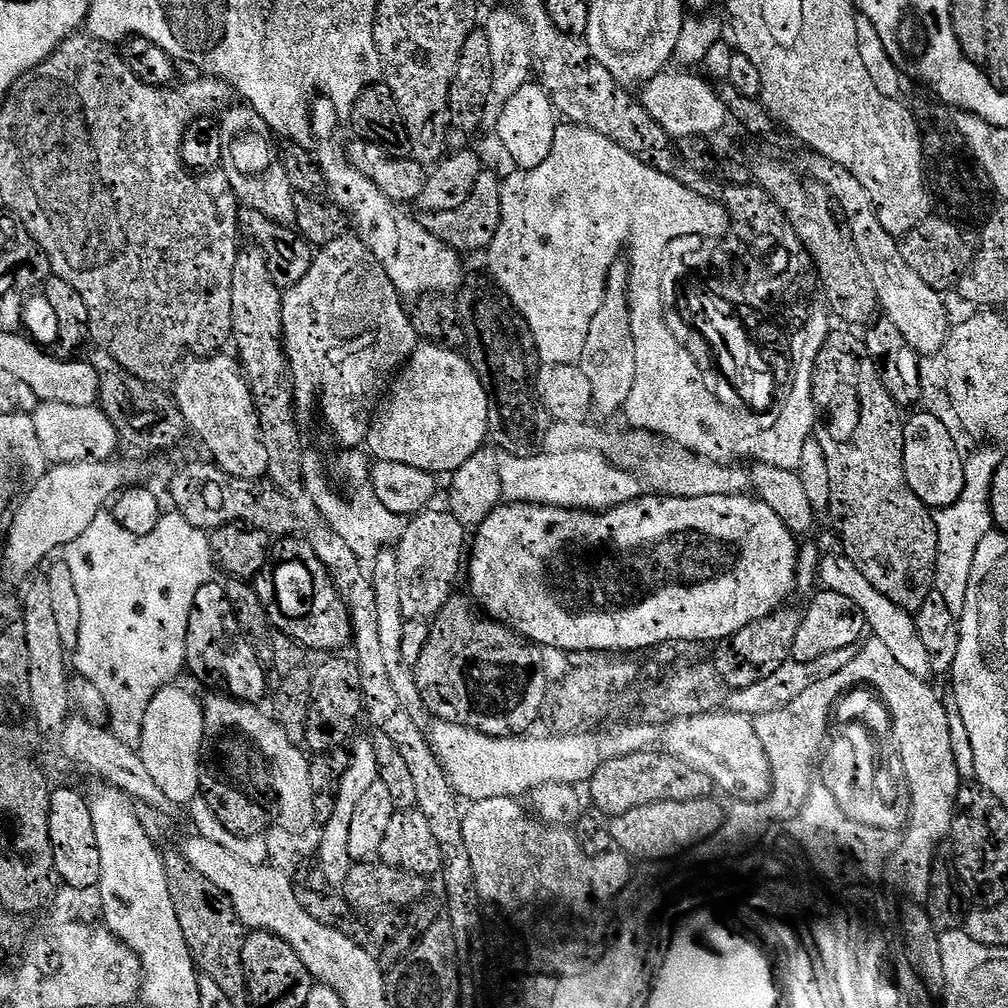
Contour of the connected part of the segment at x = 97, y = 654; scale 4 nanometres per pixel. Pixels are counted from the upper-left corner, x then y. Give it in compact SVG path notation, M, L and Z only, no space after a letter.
M178 514L171 515L161 515L157 525L144 535L129 532L115 520L100 523L100 528L92 528L92 532L88 532L88 540L96 540L96 536L100 536L100 548L104 548L104 544L108 544L108 552L104 552L104 556L96 556L96 568L104 568L104 572L84 572L84 576L80 576L80 568L76 568L76 583L70 586L71 591L76 594L76 604L80 607L80 629L76 632L76 668L80 671L79 679L92 684L94 690L98 690L98 694L102 694L102 702L111 713L117 711L122 714L126 708L136 710L136 712L143 711L152 700L152 695L159 692L161 688L171 685L175 681L172 679L180 671L183 673L186 668L184 629L188 626L188 614L193 598L196 597L198 589L208 578L204 576L214 572L214 565L209 548L209 537L206 535L205 529L190 526L190 522L186 522L186 518L182 518Z

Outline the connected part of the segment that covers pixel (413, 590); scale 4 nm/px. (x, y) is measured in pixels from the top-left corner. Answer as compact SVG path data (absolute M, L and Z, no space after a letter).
M425 510L409 519L404 528L404 533L400 536L400 541L394 544L394 551L398 566L398 600L401 603L401 614L405 621L412 620L431 621L443 608L453 599L452 582L455 580L456 570L461 569L460 554L465 553L466 540L464 544L464 533L466 528L460 524L458 518L452 515L451 511L432 512Z

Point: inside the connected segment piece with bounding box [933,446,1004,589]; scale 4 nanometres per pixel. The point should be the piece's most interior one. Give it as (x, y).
(959, 528)

